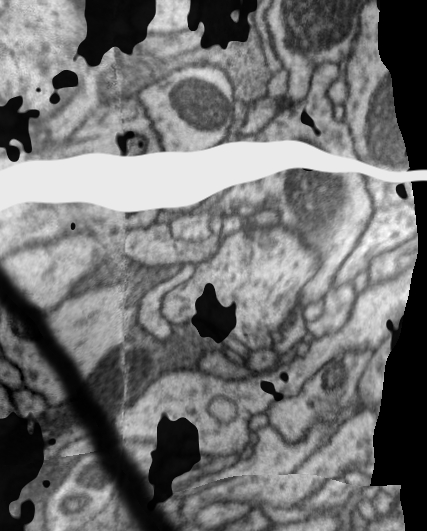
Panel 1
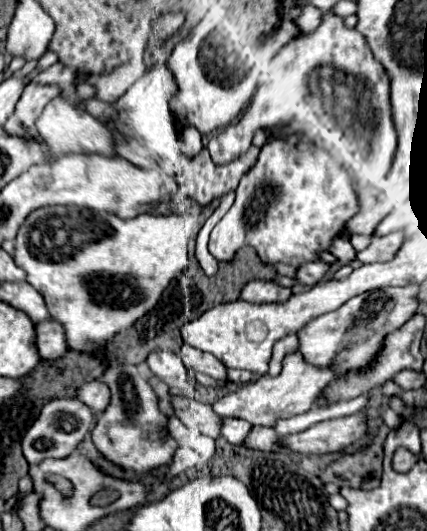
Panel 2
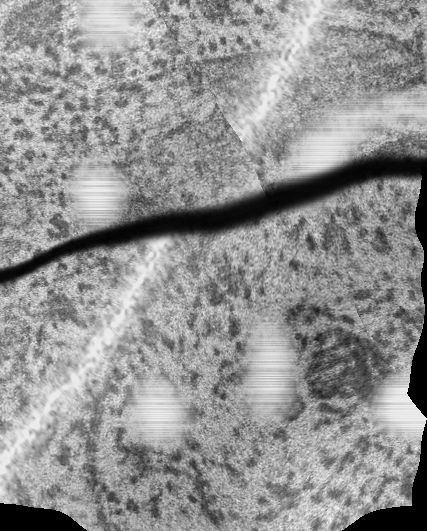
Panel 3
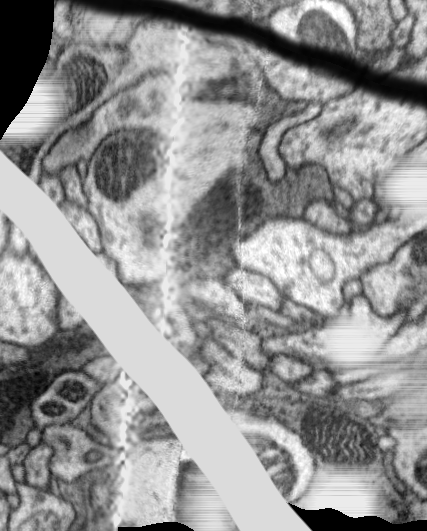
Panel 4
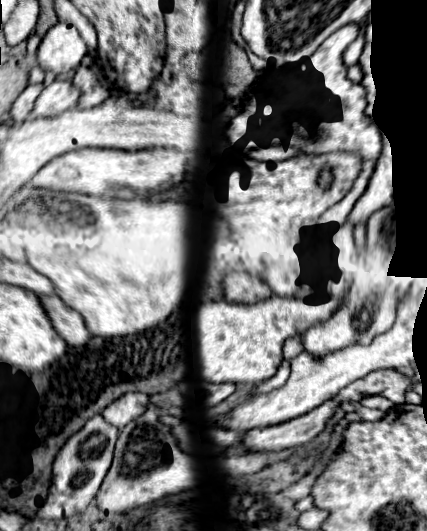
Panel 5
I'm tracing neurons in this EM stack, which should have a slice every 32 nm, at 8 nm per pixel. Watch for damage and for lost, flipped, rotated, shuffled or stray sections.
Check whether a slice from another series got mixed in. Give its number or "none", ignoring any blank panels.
3

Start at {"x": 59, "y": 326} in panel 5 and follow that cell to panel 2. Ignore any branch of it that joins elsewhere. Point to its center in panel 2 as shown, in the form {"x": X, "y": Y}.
{"x": 50, "y": 333}

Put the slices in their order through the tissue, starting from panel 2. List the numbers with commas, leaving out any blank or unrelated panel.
2, 4, 1, 5

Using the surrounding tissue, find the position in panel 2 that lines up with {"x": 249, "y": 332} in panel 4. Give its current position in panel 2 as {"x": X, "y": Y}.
{"x": 196, "y": 400}

